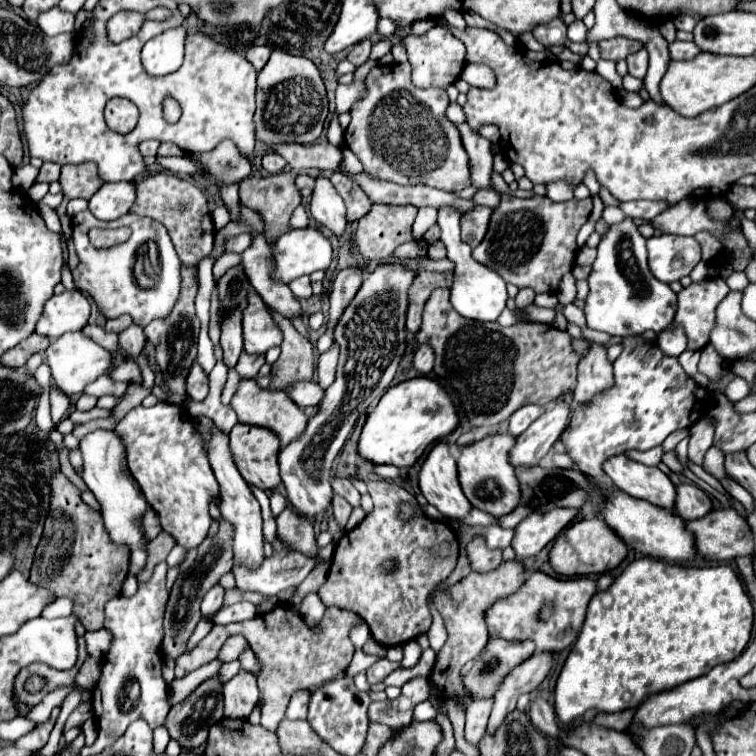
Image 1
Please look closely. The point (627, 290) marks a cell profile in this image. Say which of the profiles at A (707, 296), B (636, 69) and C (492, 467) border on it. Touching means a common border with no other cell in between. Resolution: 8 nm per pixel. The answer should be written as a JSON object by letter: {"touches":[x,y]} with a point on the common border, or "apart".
{"A":{"touches":[674,317]},"B":"apart","C":"apart"}

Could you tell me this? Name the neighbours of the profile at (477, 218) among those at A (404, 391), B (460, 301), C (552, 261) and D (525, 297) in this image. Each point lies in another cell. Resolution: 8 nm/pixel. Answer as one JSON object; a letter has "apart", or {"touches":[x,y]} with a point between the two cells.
{"A":"apart","B":{"touches":[460,234]},"C":{"touches":[486,231]},"D":"apart"}

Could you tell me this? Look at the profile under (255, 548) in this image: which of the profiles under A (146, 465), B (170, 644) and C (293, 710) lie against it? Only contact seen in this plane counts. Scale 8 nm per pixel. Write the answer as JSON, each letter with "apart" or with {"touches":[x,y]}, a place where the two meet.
{"A":{"touches":[213,473]},"B":{"touches":[233,536]},"C":"apart"}

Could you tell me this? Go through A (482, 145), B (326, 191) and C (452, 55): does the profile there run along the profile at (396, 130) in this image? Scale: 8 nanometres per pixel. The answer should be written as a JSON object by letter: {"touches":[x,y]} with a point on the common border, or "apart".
{"A":{"touches":[467,154]},"B":"apart","C":{"touches":[426,87]}}

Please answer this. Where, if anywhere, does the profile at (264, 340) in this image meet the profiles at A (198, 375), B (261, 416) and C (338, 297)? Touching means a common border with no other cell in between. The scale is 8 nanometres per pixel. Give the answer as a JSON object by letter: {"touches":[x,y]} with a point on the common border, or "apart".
{"A":"apart","B":"apart","C":"apart"}

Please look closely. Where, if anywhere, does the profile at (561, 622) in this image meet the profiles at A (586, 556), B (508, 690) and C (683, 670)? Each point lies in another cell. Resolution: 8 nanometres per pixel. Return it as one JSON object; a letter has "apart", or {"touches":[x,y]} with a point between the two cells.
{"A":{"touches":[575,576]},"B":{"touches":[547,650]},"C":{"touches":[583,620]}}

